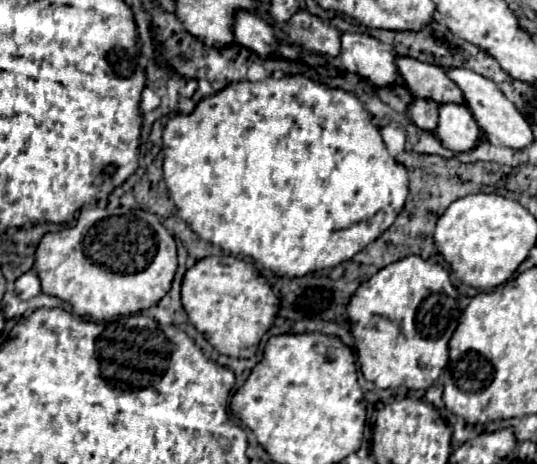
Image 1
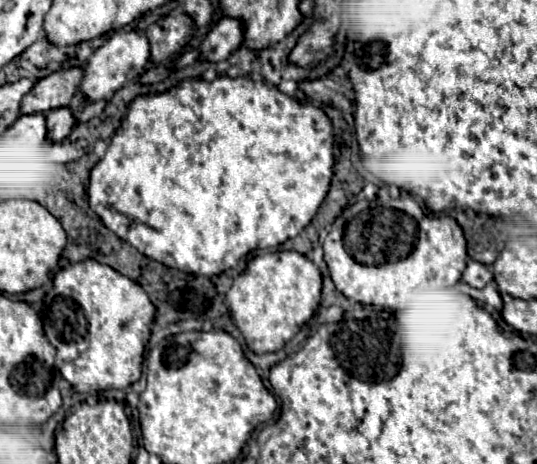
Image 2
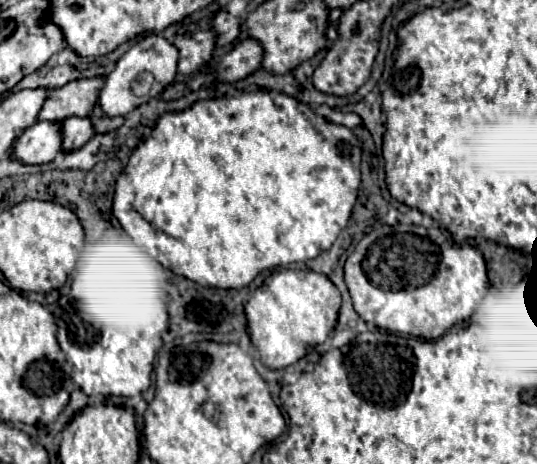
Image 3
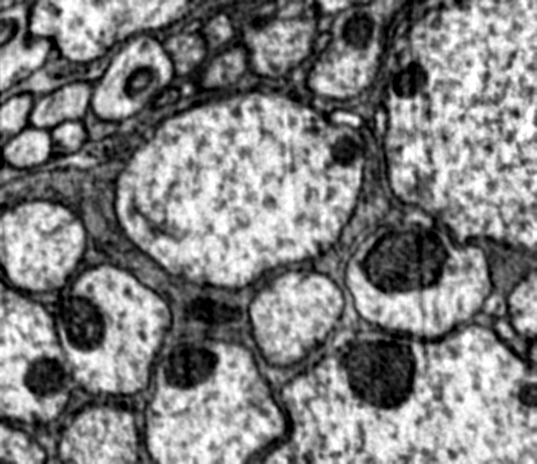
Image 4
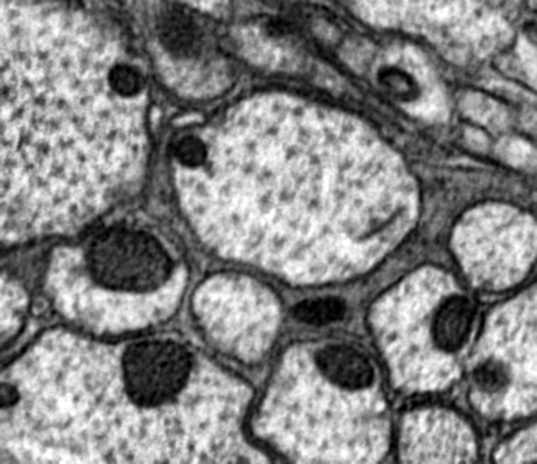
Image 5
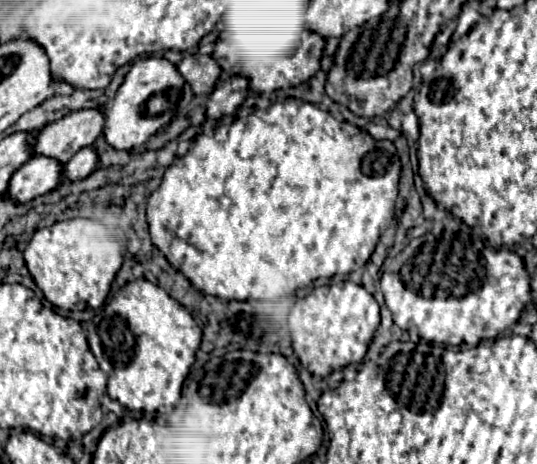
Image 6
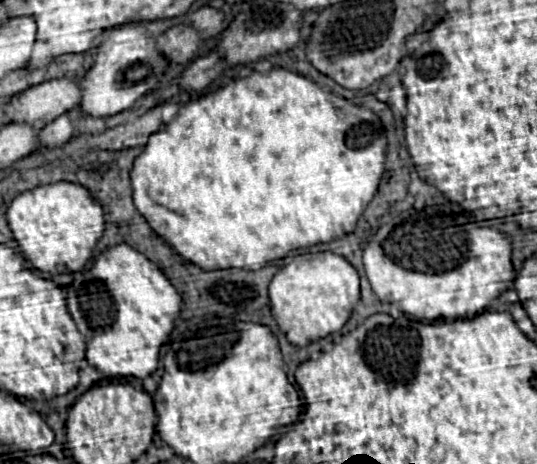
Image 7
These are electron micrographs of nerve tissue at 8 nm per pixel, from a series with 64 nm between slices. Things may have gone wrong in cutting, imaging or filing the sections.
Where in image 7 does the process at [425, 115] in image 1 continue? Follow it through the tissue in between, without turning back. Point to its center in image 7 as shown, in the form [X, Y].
[55, 134]

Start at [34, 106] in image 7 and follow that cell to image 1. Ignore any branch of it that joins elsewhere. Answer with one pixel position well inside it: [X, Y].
[424, 82]

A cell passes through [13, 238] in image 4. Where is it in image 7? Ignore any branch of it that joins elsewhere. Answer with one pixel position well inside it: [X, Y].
[58, 226]

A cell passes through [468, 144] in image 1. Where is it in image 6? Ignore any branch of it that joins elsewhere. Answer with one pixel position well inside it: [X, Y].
[38, 177]

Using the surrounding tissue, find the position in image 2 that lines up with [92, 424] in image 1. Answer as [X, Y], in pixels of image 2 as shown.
[413, 414]

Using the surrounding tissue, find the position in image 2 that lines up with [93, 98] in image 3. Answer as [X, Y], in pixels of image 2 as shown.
[64, 94]

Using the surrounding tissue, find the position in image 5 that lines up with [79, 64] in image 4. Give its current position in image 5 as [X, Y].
[457, 64]

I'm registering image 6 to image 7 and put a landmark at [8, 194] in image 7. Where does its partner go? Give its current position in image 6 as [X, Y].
[26, 233]

